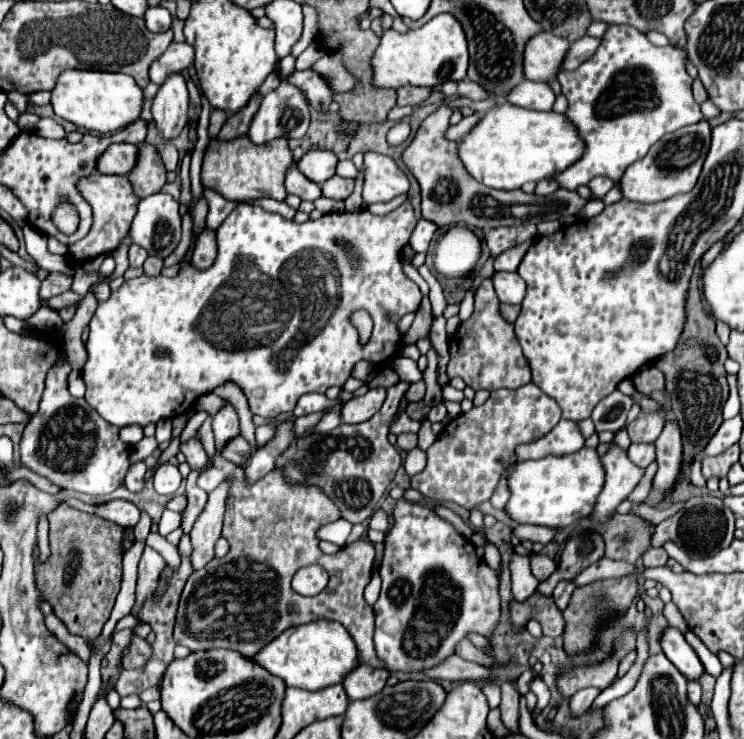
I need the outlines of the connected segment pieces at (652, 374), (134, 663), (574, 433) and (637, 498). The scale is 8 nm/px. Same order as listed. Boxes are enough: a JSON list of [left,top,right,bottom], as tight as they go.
[[633,363,665,393],[123,635,153,669],[517,419,585,461],[629,463,657,503]]

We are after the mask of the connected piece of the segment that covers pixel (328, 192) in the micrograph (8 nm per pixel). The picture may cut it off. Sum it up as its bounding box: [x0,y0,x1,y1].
[321,175,353,199]

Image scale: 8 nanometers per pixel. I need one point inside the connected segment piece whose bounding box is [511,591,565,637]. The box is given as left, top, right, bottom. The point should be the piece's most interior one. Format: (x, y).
(542, 607)

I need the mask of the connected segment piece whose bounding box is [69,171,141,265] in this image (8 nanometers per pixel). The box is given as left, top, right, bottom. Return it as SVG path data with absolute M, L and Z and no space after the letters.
M95 171L93 175L81 179L77 187L79 187L81 195L93 207L93 225L91 225L91 231L81 241L77 241L75 245L69 247L69 257L75 263L81 265L83 261L99 257L107 249L115 249L115 245L119 245L121 237L125 237L129 233L131 221L133 221L133 217L137 213L137 205L139 205L141 199L133 193L131 181L125 175L103 175L103 173Z

